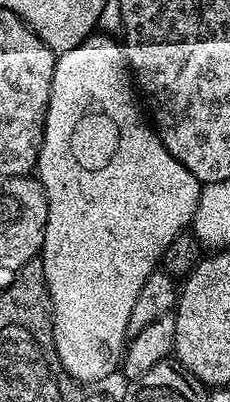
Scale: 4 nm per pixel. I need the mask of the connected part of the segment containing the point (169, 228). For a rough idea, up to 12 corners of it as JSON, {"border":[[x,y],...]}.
{"border":[[128,54],[57,56],[34,173],[54,347],[121,368],[202,182]]}

